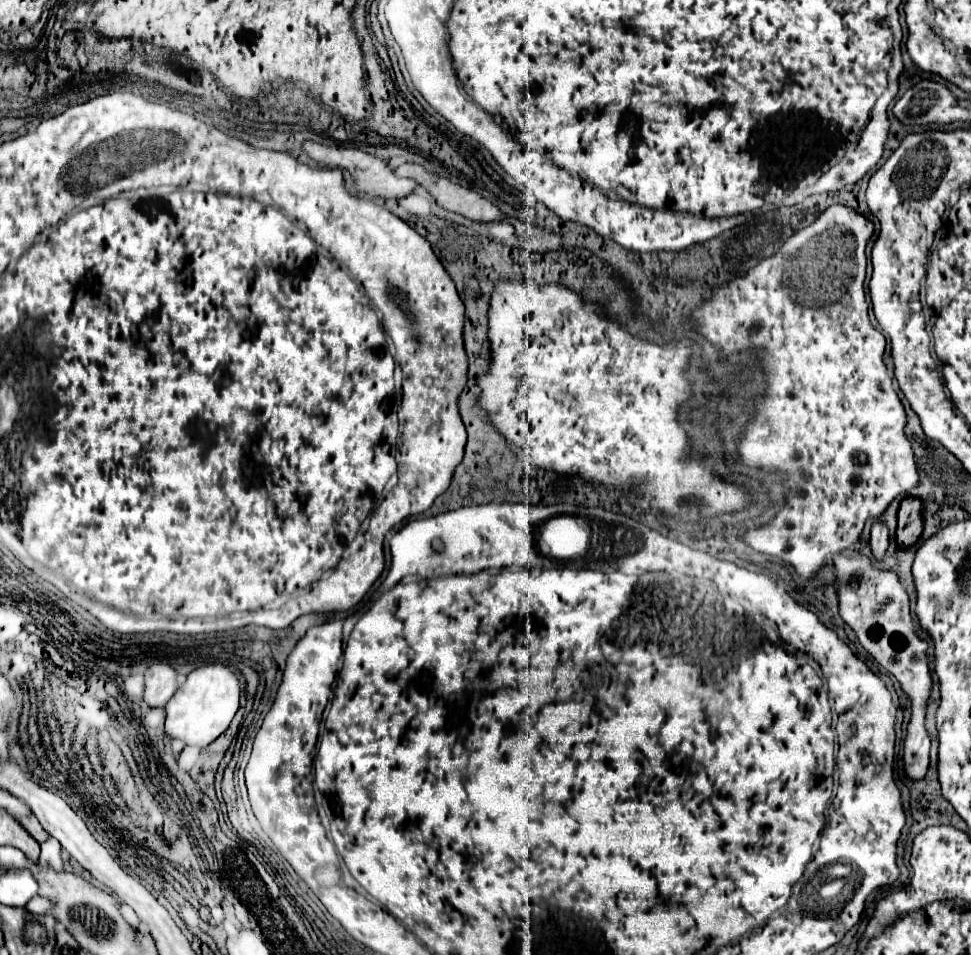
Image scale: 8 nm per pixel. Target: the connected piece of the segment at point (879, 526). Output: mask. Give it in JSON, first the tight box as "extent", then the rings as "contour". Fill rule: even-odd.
{"extent":[870,520,888,556],"contour":[[[876,520],[876,522],[872,524],[870,544],[872,544],[874,556],[882,556],[884,550],[888,548],[888,526],[884,524],[884,520]]]}

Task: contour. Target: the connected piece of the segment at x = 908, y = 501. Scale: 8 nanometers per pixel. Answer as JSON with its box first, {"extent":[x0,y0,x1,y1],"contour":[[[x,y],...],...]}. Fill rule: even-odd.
{"extent":[896,496,924,546],"contour":[[[906,496],[898,510],[898,530],[896,542],[898,546],[912,546],[922,534],[924,528],[924,504],[920,498]]]}

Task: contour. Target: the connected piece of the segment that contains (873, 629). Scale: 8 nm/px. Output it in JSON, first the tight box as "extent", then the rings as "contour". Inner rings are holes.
{"extent":[834,552,934,780],"contour":[[[840,552],[838,562],[834,562],[834,568],[842,620],[854,630],[860,644],[870,652],[870,656],[900,682],[904,694],[912,700],[912,720],[908,724],[908,736],[904,740],[904,770],[908,778],[920,780],[926,776],[930,764],[930,736],[926,732],[924,722],[934,680],[926,656],[928,642],[920,638],[914,626],[910,612],[910,596],[894,570],[874,568],[872,560],[862,552]]]}

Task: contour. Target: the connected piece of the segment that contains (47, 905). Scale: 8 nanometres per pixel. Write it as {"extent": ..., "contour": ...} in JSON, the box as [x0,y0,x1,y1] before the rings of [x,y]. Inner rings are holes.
{"extent":[24,896,54,916],"contour":[[[40,896],[32,898],[24,908],[31,914],[36,914],[36,916],[44,915],[50,913],[54,905],[51,901]]]}

